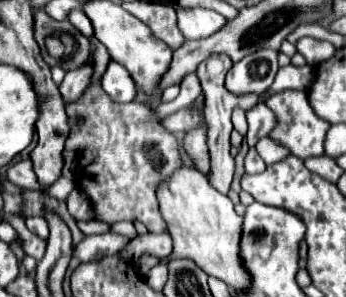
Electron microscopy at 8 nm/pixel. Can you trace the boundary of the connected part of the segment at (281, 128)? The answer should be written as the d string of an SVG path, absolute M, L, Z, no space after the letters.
M303 90L279 92L279 94L271 96L265 104L275 112L275 118L277 118L277 126L269 134L271 140L289 148L291 154L295 154L303 160L309 156L323 154L323 140L325 140L325 134L329 130L329 124L313 114L313 110L309 108L309 102L307 102L307 94Z

